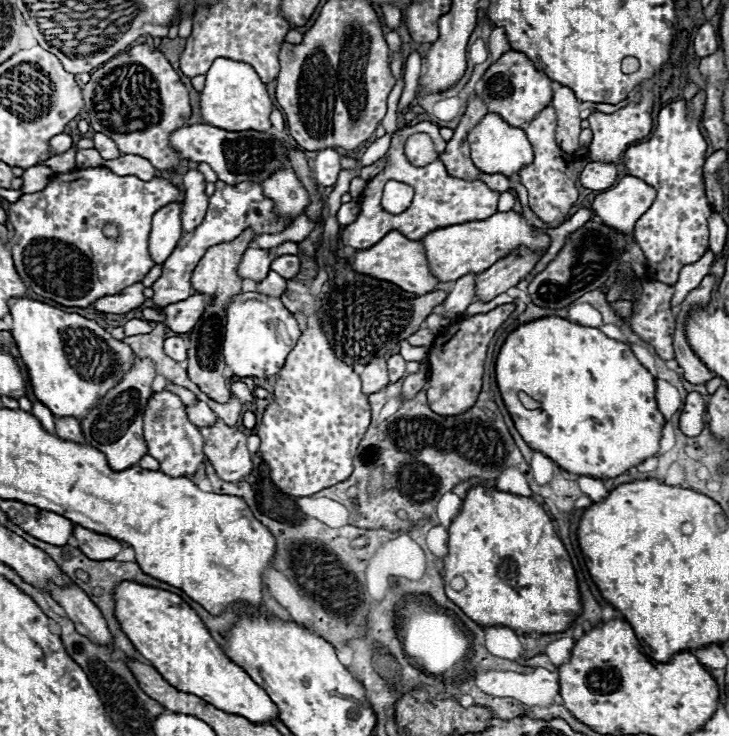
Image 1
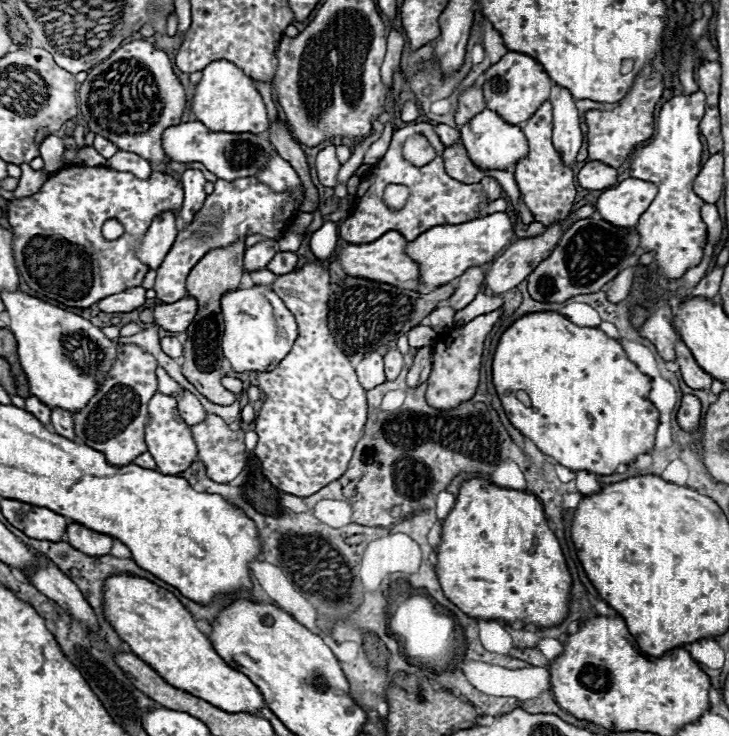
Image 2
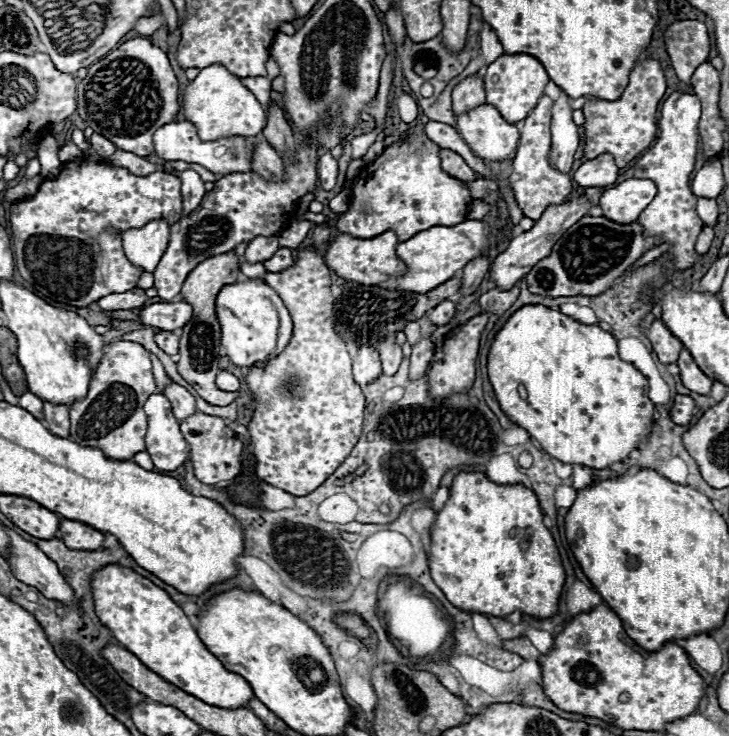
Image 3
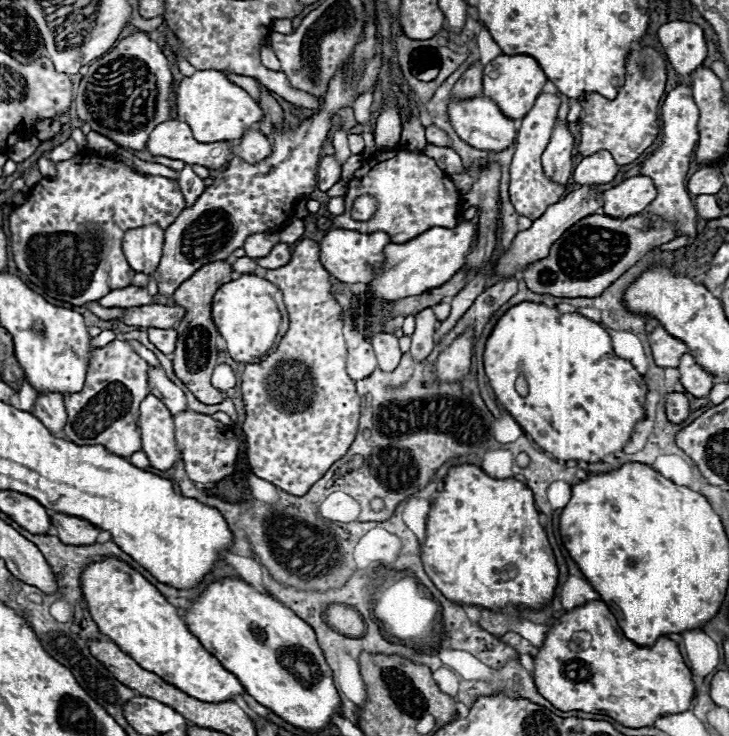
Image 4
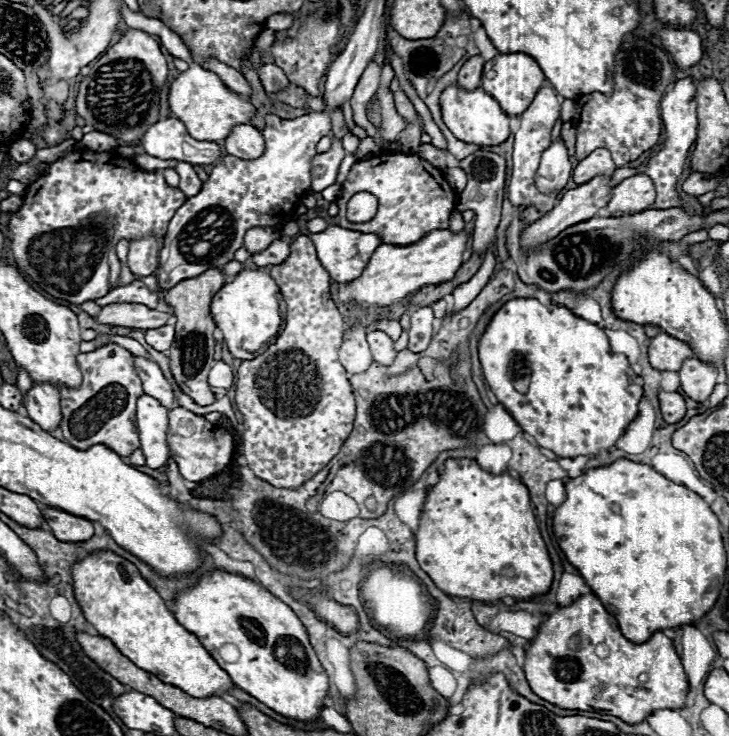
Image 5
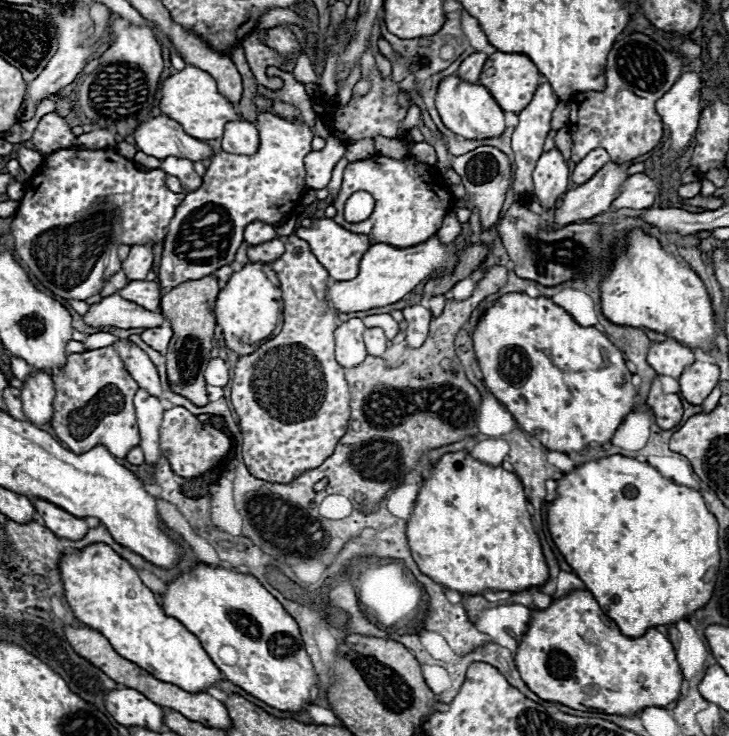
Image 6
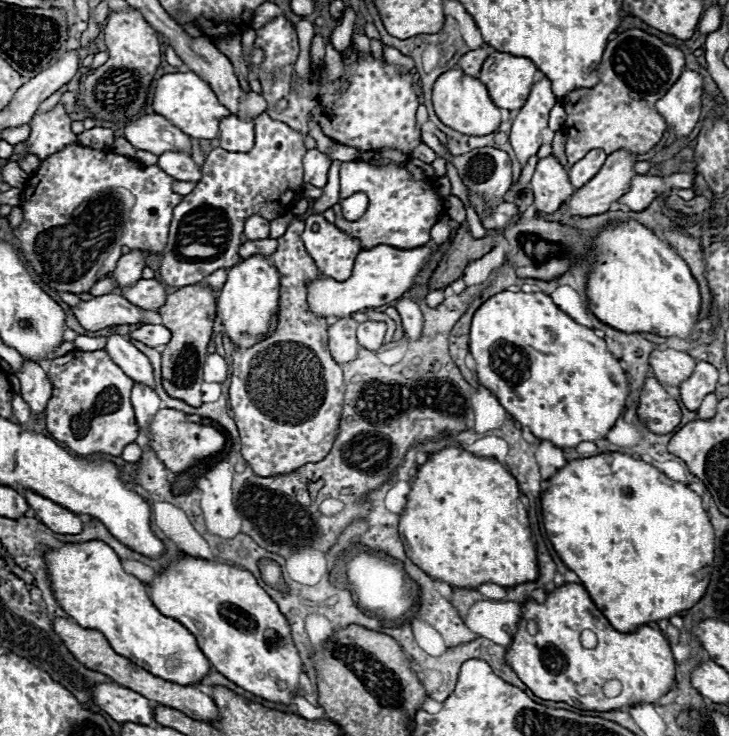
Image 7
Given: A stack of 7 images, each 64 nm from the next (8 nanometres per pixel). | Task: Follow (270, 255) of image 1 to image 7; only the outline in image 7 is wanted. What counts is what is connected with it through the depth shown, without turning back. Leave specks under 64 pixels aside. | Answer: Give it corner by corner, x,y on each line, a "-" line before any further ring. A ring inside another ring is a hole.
252,216
246,220
244,224
244,236
248,240
260,240
260,238
270,238
270,222
260,218
260,216

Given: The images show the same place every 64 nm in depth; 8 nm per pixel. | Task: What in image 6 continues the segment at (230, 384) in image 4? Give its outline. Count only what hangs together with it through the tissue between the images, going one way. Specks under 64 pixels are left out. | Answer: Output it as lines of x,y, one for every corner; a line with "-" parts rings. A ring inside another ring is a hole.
220,358
210,360
210,364
206,368
206,382
212,386
224,388
228,384
228,364

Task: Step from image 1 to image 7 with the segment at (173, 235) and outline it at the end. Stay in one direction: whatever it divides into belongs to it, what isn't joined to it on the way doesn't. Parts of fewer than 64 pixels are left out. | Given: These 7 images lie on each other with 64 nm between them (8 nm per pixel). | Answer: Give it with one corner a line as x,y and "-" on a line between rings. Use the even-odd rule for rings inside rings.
132,250
130,254
124,254
118,260
118,266
110,276
116,278
118,290
124,290
124,286
132,286
132,282
138,282
142,278
144,268
146,268
146,254
142,250

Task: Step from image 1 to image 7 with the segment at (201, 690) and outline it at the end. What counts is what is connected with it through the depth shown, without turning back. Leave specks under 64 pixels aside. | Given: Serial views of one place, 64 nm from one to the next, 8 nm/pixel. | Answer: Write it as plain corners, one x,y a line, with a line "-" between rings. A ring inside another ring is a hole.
90,540
82,544
64,544
58,550
50,550
46,562
58,604
82,628
102,632
120,656
180,686
194,686
212,672
196,638
178,620
160,614
148,596
148,588
122,568
120,556
106,542

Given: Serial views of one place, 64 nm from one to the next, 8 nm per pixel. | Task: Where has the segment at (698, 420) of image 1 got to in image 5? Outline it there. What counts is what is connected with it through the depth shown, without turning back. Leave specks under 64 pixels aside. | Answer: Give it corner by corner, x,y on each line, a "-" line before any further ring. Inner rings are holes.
660,390
658,392
658,400
660,400
662,418
668,424
676,424
676,422
680,422
684,418
684,414
686,414
686,402
684,402
682,394

